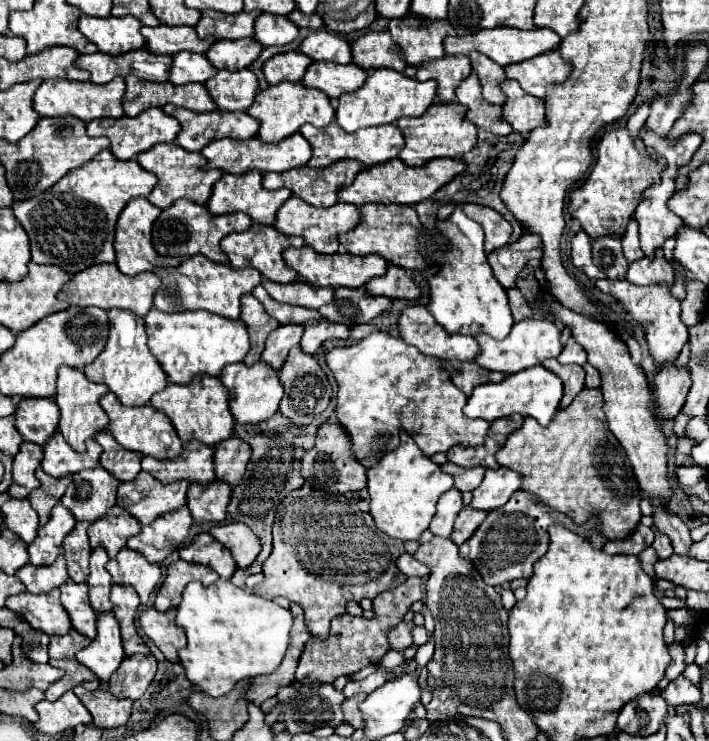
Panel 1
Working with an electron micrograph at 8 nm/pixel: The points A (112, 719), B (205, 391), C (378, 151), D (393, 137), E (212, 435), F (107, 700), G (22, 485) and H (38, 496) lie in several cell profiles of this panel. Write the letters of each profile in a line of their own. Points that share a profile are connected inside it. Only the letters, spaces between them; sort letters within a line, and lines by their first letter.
A F
B E
C D
G
H

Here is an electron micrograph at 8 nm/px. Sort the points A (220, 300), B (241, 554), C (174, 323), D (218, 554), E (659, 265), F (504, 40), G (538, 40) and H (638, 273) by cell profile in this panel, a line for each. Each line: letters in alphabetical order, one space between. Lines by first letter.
A
B
C
D
E H
F G

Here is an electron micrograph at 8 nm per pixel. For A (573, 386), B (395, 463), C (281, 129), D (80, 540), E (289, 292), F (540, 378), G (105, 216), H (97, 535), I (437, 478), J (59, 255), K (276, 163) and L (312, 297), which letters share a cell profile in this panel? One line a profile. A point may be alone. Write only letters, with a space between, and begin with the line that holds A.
A
B I
C
D
E L
F
G J
H
K

